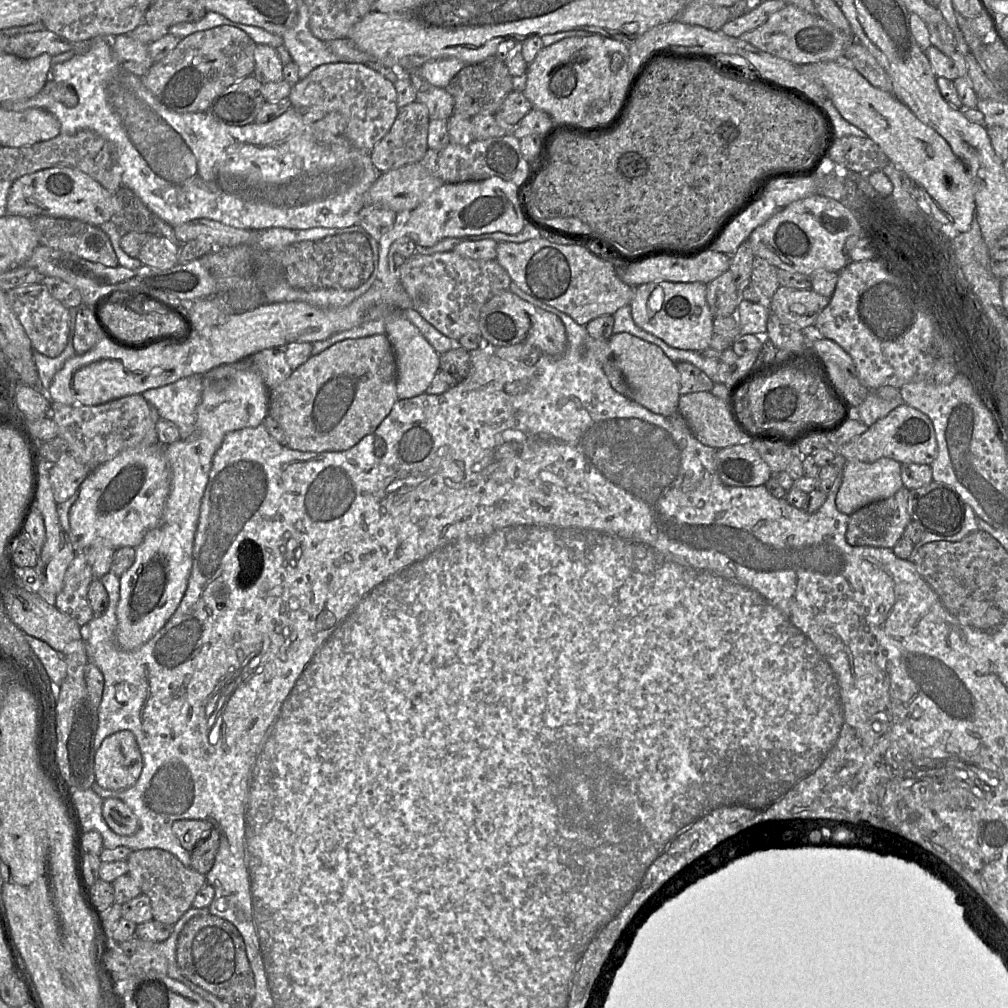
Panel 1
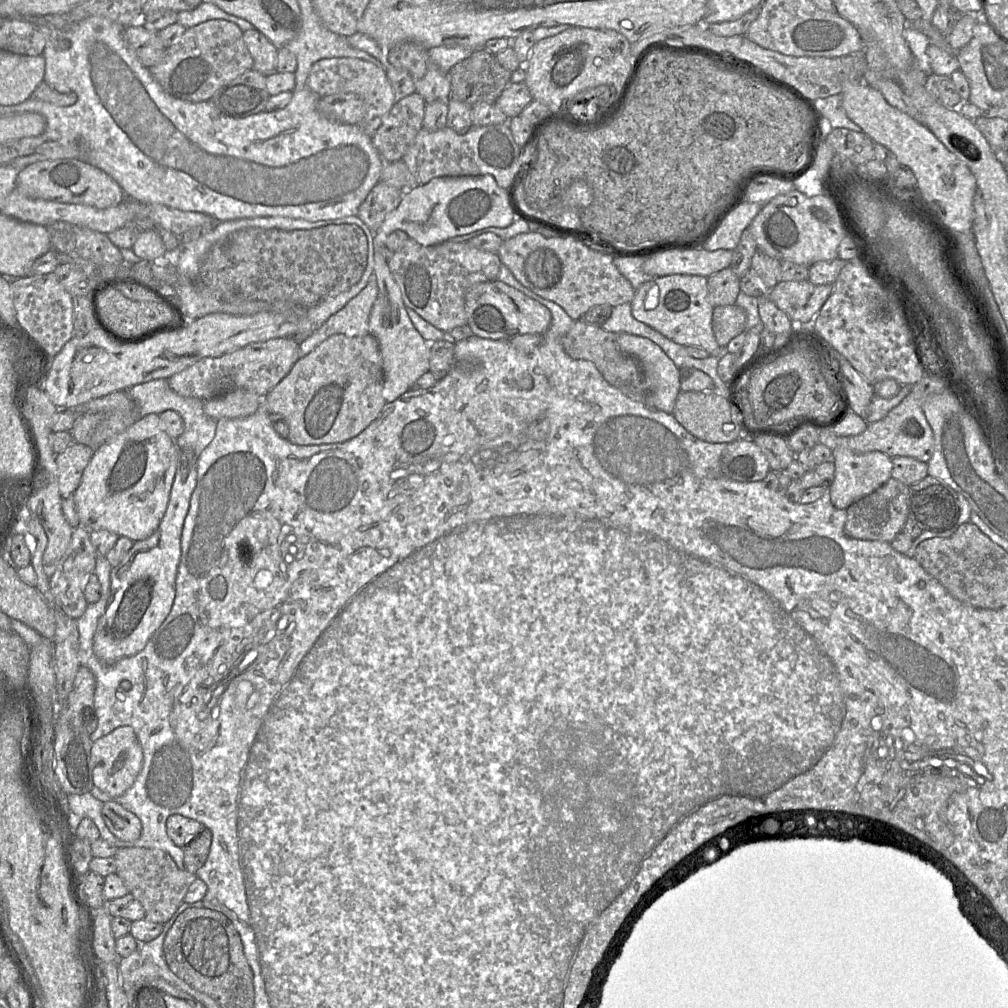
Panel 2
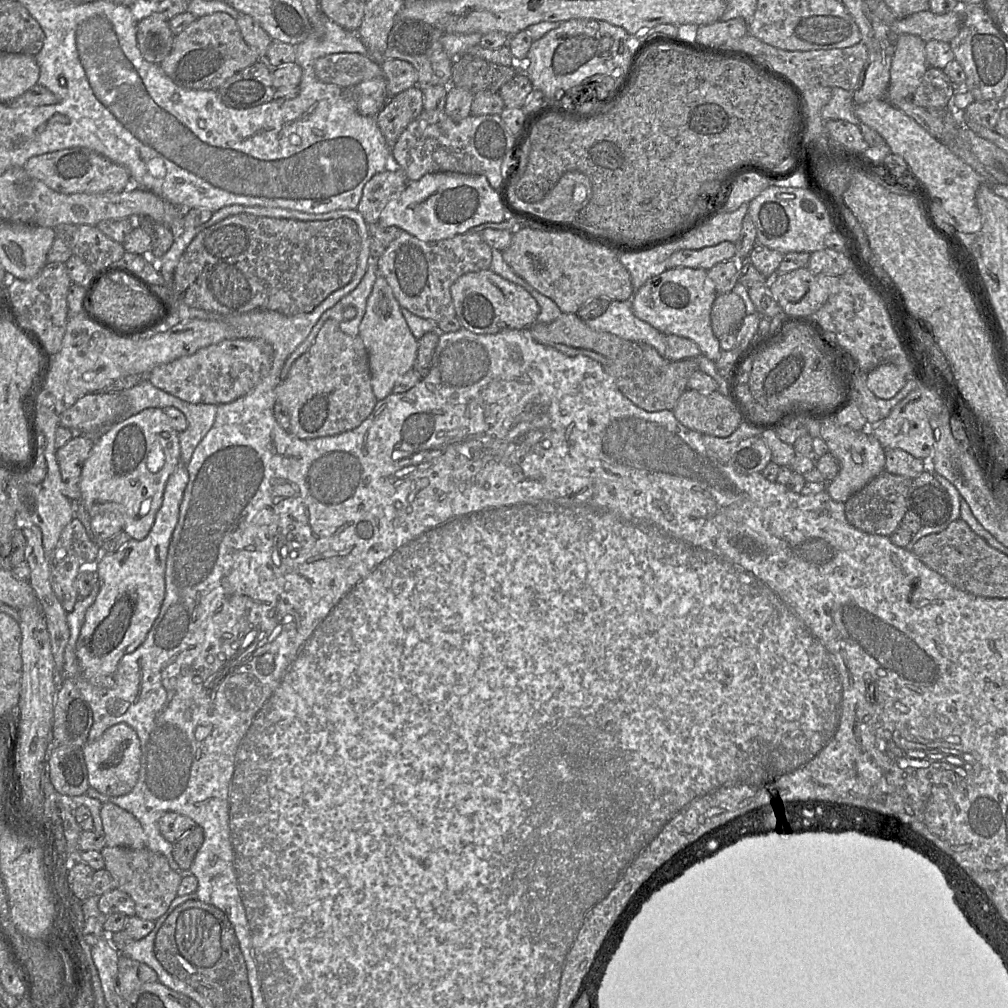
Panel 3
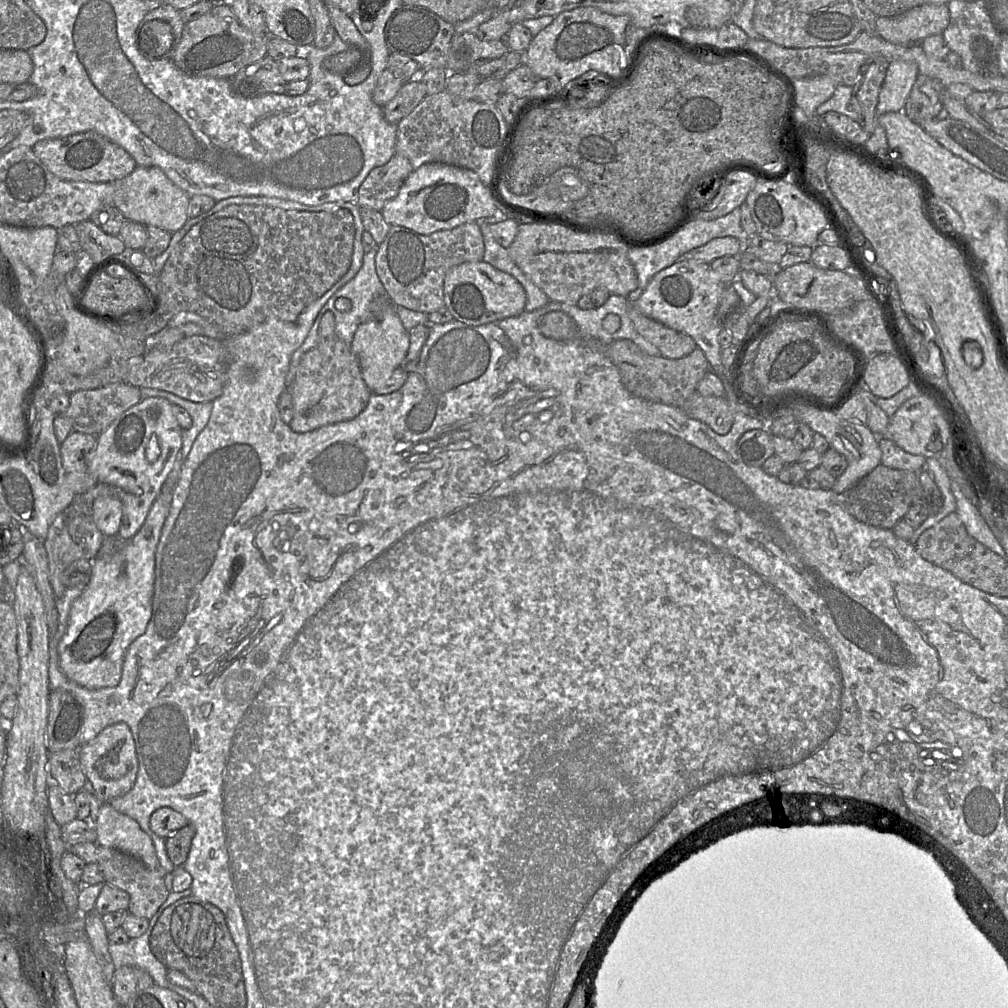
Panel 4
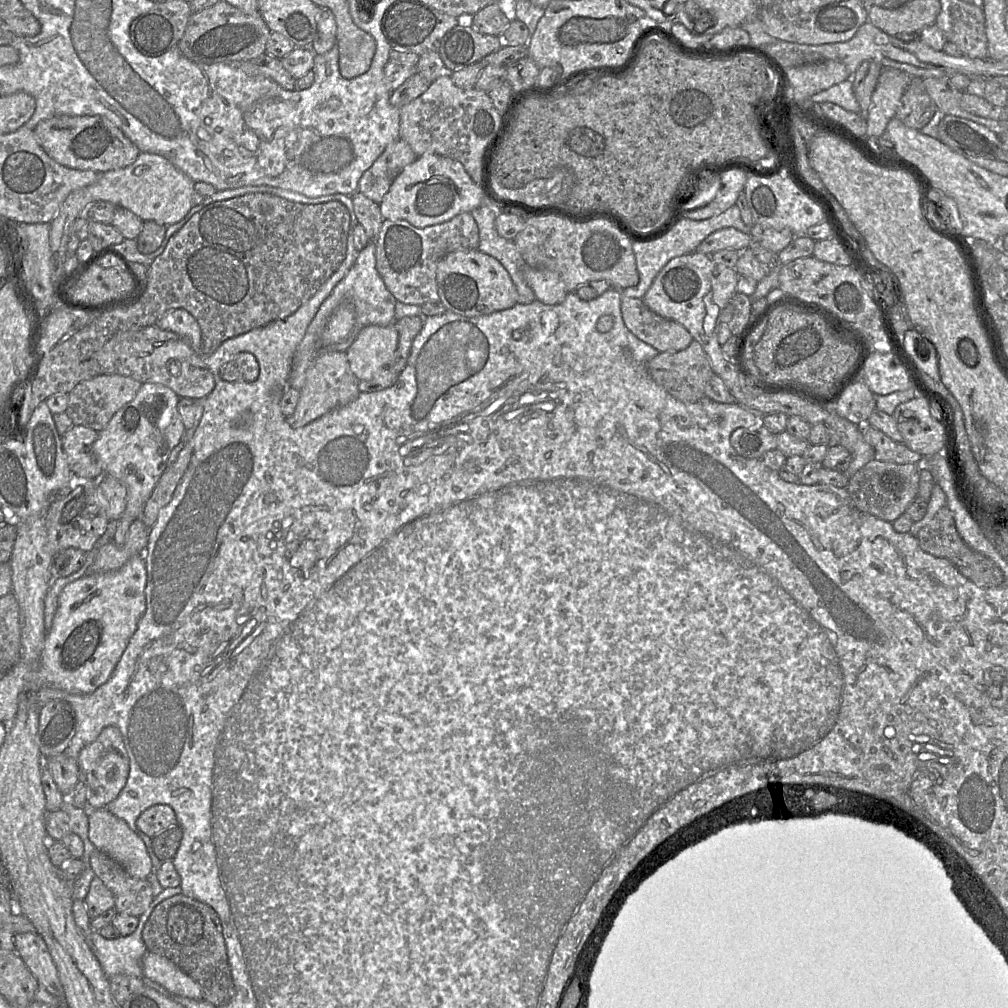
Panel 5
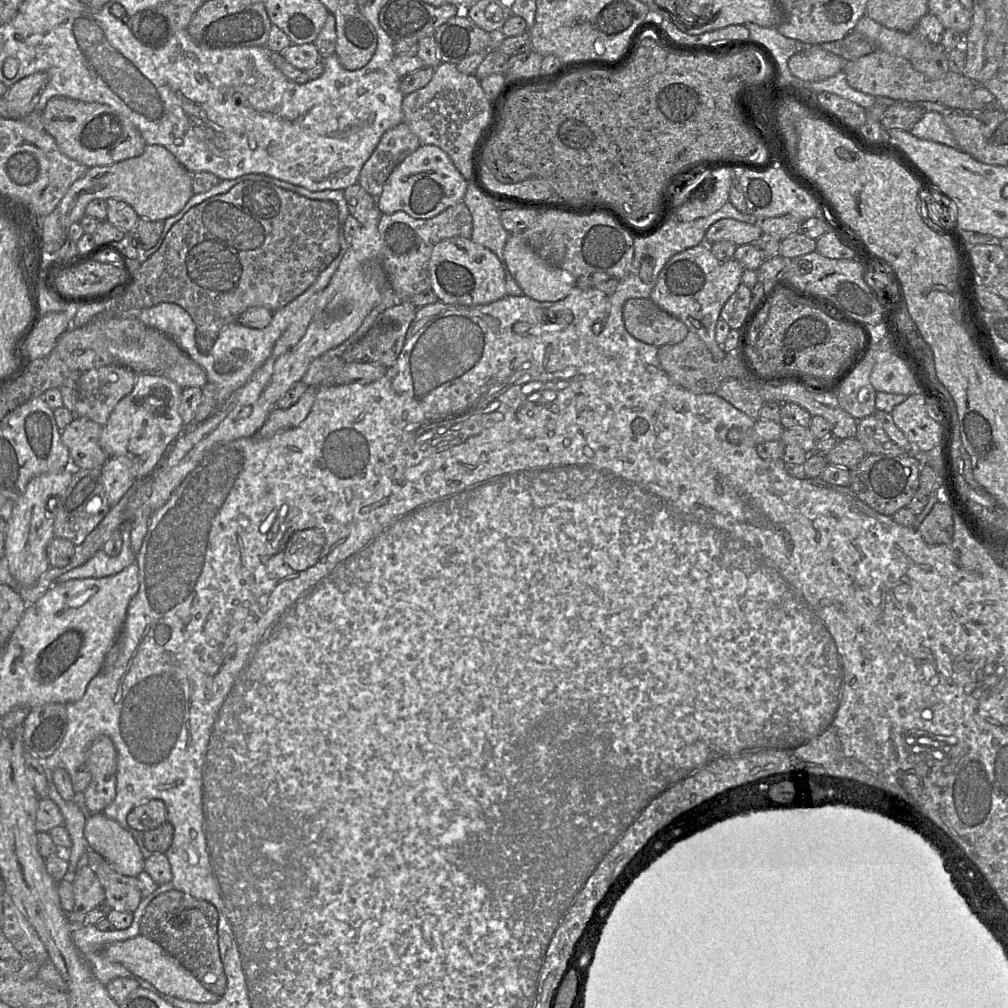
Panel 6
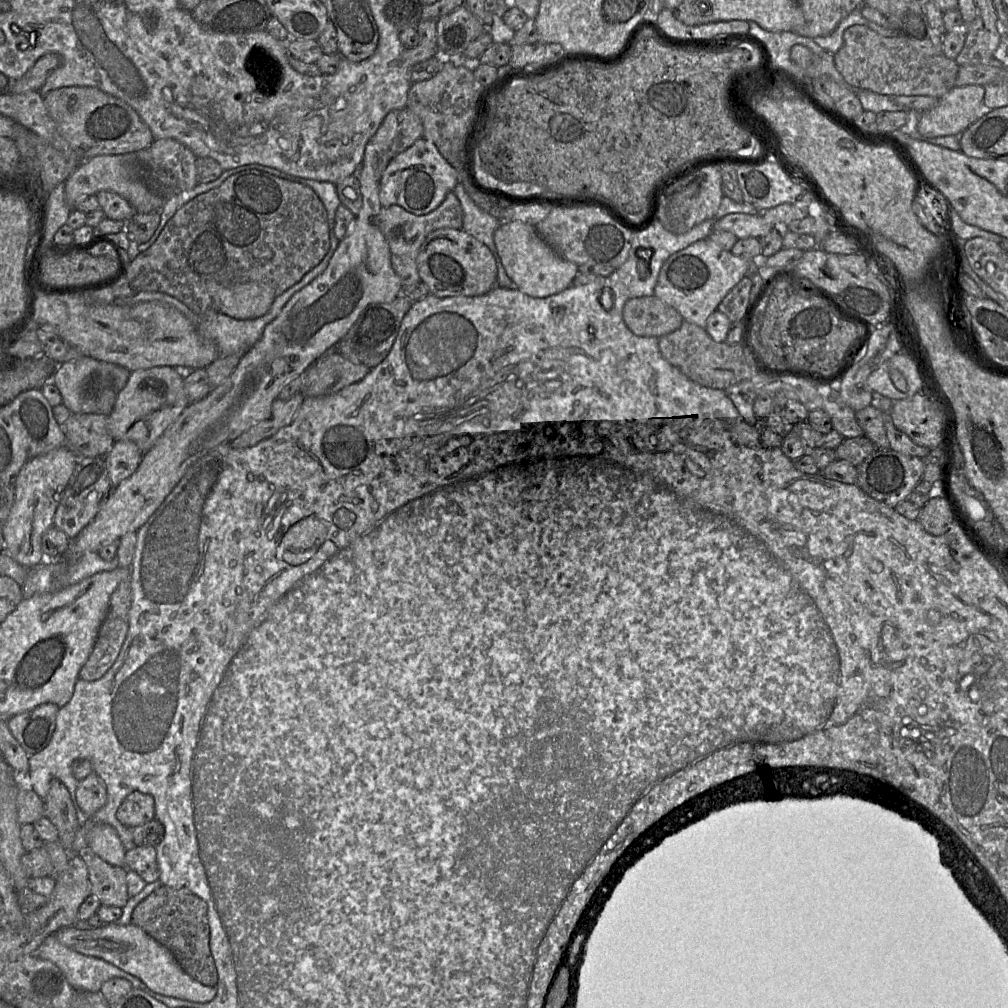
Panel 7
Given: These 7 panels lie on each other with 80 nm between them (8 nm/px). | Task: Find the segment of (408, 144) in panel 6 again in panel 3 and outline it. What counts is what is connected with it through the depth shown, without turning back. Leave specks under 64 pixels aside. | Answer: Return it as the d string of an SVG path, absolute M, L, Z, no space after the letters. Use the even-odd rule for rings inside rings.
M401 168L375 174L364 186L357 210L368 224L379 221L386 205L406 189L408 178Z

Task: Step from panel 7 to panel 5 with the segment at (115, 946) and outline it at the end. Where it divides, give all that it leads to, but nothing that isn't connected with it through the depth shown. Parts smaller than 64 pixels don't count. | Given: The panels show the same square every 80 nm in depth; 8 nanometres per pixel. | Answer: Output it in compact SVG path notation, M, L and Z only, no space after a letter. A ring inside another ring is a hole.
M148 951L142 958L142 968L147 978L169 992L194 1000L203 999L200 985L171 960Z

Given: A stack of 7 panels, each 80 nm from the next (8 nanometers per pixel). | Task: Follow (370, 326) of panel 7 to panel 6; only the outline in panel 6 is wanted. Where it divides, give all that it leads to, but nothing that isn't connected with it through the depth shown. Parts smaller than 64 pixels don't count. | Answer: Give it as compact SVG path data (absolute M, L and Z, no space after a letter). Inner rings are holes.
M399 301L383 311L367 332L372 341L372 358L369 362L386 368L396 362L417 310L410 301Z

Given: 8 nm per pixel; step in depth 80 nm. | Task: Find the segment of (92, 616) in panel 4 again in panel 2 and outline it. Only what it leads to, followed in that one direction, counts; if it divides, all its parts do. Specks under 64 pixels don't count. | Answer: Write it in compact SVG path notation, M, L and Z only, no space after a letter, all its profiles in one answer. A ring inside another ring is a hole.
M179 450L168 505L158 528L147 539L134 542L124 559L116 567L112 567L111 599L98 621L93 639L94 654L106 664L134 656L143 650L171 611L181 559L183 525L197 484L197 458L191 452Z

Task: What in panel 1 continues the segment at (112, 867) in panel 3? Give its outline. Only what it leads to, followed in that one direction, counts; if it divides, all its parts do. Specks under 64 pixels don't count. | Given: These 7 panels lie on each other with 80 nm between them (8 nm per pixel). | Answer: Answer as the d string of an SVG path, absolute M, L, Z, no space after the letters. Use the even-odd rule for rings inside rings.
M159 848L134 850L126 859L128 875L140 887L142 894L149 897L153 919L174 925L193 906L193 901L202 887L207 884L206 875L186 867L172 853Z

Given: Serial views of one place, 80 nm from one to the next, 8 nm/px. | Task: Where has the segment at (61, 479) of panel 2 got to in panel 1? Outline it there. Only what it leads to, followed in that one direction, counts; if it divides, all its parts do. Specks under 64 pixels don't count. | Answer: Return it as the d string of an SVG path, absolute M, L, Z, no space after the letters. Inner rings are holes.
M65 452L50 469L50 483L56 503L61 504L78 493L88 474L83 464Z

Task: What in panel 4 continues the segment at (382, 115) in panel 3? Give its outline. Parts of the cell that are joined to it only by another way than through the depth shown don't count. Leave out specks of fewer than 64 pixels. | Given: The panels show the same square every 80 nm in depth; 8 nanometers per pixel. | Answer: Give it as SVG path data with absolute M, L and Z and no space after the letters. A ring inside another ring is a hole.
M418 76L402 85L397 94L382 109L384 118L391 124L408 116L427 94L426 85Z

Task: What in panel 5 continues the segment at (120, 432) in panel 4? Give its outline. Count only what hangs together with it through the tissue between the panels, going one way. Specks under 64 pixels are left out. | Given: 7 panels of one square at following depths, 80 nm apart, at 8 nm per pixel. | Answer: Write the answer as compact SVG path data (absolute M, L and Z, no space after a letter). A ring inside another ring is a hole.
M143 383L135 398L118 410L107 426L98 432L93 453L100 462L104 474L124 484L127 505L112 538L117 546L123 546L130 525L140 519L144 506L168 466L171 451L184 436L184 424L178 413L179 396L170 388L155 383Z

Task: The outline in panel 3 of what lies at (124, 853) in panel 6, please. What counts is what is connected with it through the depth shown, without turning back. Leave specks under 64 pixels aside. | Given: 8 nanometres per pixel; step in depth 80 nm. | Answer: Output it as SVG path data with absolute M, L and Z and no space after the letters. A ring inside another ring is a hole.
M103 803L101 819L107 846L123 846L131 849L147 848L144 829L139 820L130 812L113 803Z

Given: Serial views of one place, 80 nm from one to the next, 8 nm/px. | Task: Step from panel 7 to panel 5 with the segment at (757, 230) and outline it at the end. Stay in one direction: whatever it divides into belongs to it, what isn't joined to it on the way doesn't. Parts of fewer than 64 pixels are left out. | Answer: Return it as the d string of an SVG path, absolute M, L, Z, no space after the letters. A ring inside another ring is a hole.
M728 227L710 234L698 245L695 251L711 257L713 253L724 249L742 252L750 246L751 242L750 234Z

